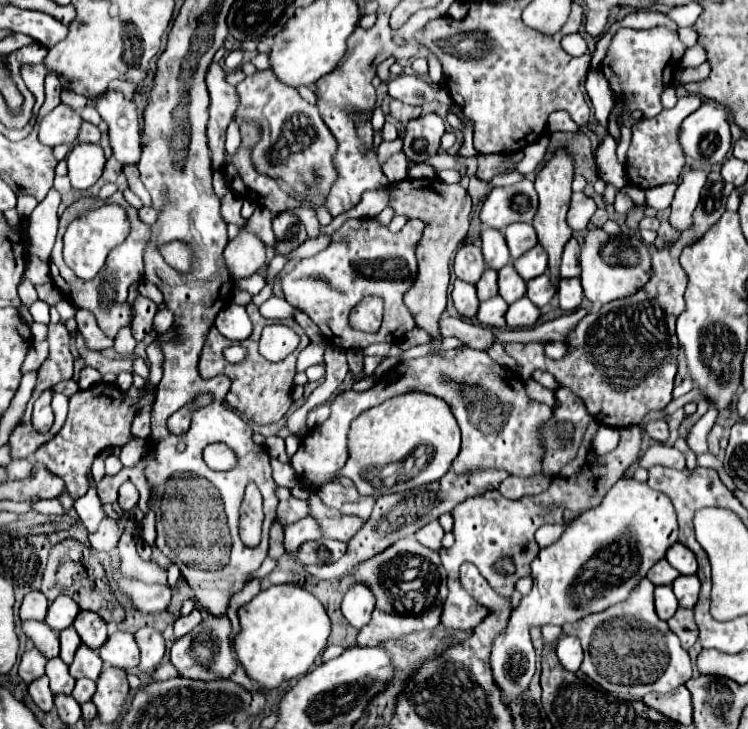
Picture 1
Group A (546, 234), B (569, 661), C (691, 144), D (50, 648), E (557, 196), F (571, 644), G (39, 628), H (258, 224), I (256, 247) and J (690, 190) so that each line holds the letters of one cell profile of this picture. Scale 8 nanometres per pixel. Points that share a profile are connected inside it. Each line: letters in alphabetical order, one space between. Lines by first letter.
A E
B F
C
D G
H
I
J

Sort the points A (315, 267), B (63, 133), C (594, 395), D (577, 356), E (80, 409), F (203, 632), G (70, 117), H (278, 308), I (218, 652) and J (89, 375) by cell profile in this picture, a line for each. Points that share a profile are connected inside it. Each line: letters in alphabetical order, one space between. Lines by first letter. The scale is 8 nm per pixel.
A
B G
C D
E
F I
H
J

